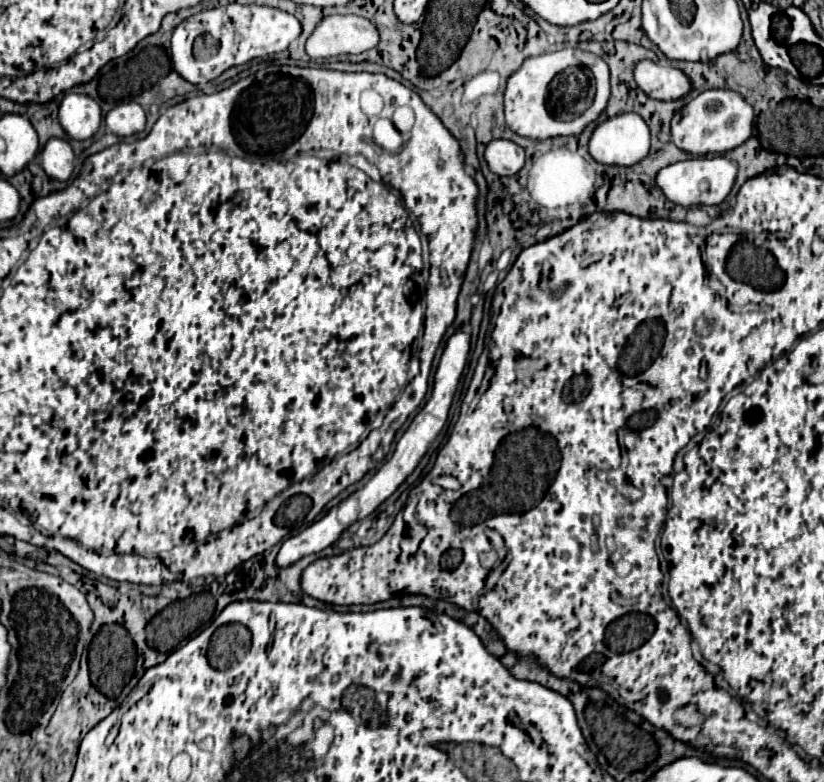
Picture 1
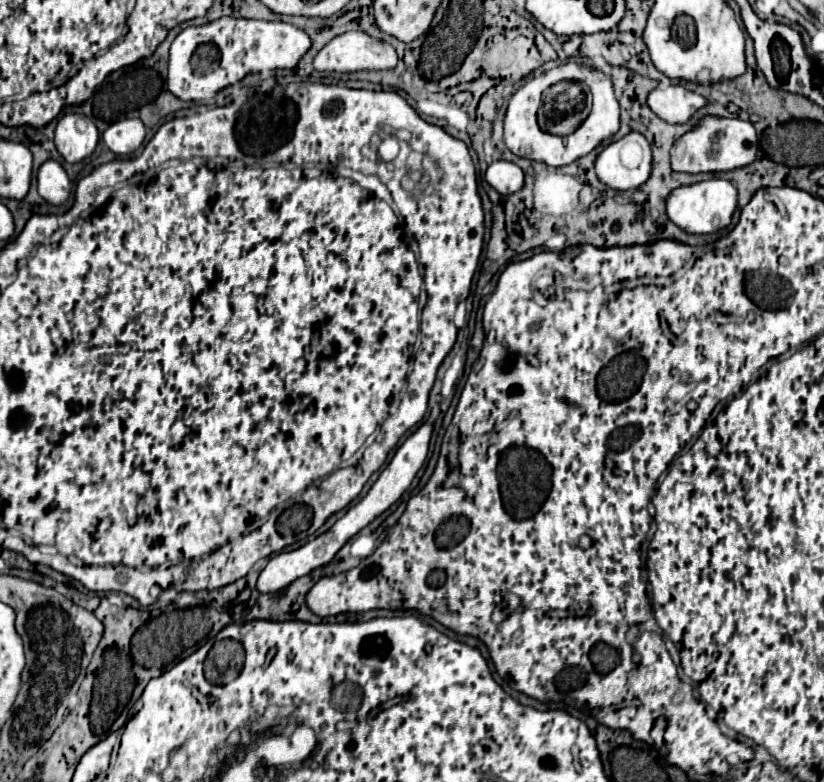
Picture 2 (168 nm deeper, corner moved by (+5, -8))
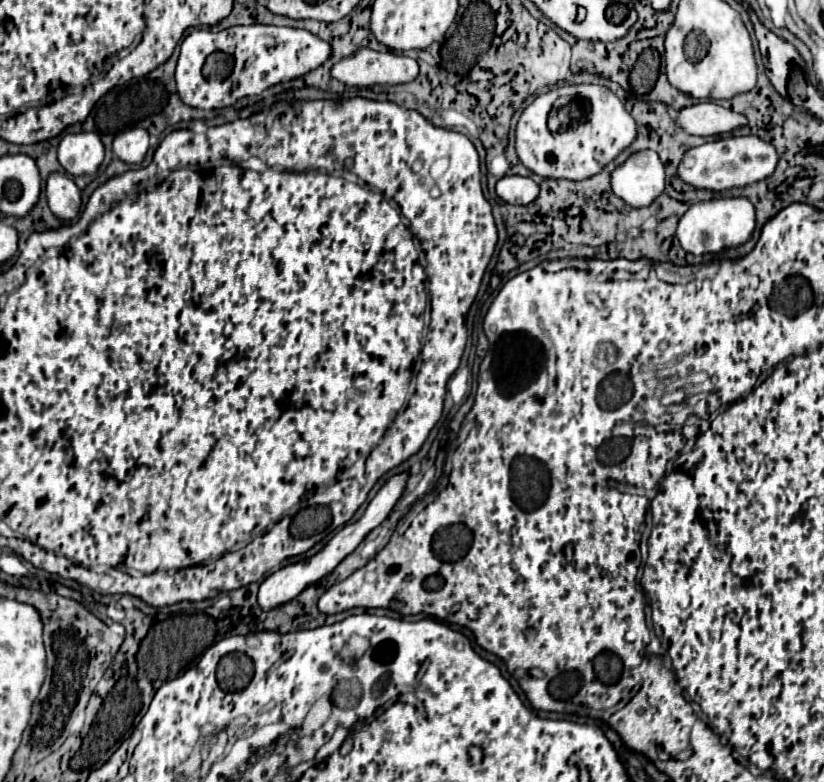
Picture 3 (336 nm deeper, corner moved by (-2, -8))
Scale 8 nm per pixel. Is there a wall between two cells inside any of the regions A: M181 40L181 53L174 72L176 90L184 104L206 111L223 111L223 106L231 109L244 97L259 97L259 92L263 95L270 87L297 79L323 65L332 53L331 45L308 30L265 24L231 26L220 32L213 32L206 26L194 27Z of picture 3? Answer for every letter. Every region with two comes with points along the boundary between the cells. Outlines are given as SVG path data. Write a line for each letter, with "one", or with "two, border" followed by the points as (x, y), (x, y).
A: one

